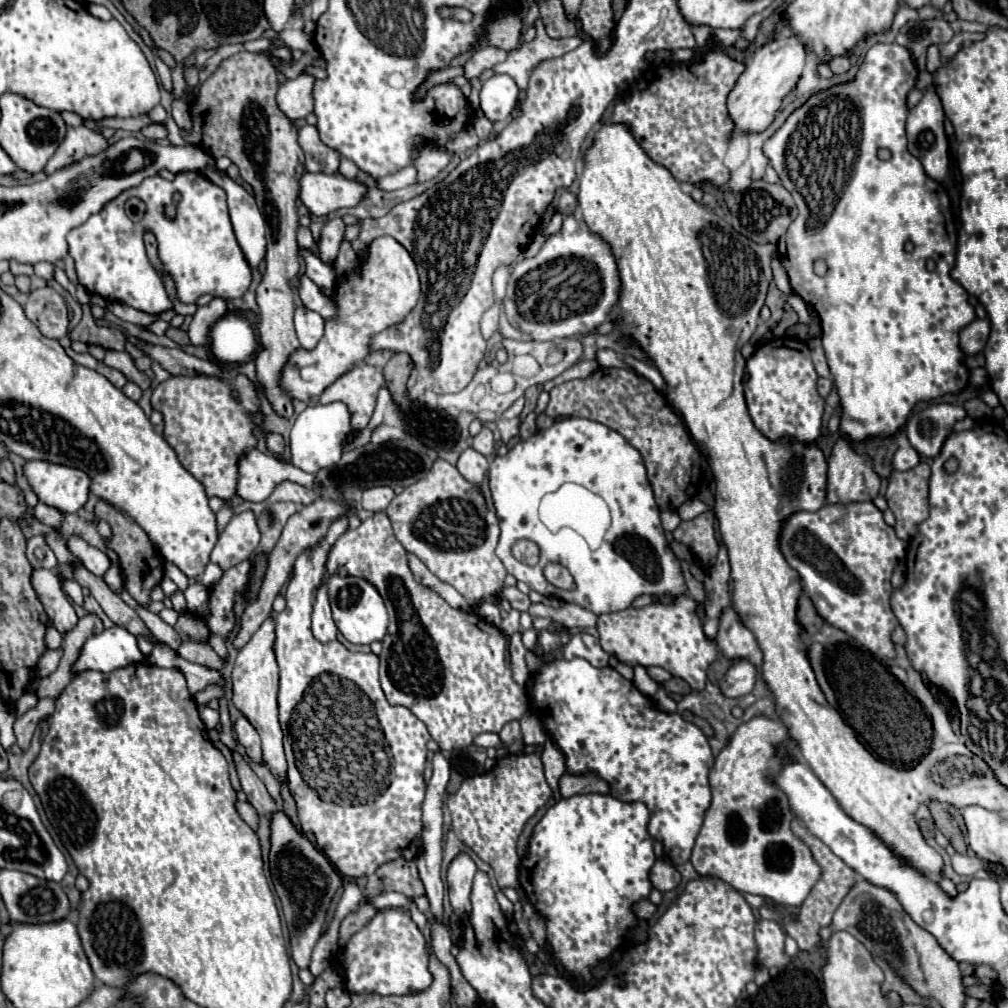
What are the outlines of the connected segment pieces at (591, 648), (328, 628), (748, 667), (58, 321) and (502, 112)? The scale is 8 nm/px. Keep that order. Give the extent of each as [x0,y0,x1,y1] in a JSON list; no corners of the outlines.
[[563,633,609,667],[313,577,337,643],[719,661,755,697],[25,287,69,339],[481,75,517,121]]

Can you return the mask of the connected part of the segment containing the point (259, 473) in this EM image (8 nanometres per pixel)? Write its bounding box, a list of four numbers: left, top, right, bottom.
[237,447,317,501]

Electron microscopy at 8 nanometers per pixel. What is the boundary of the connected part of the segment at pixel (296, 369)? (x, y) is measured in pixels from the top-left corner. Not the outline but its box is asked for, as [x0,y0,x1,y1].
[281,235,419,399]

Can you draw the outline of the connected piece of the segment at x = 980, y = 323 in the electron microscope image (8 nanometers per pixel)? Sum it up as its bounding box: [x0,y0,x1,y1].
[959,319,989,355]

